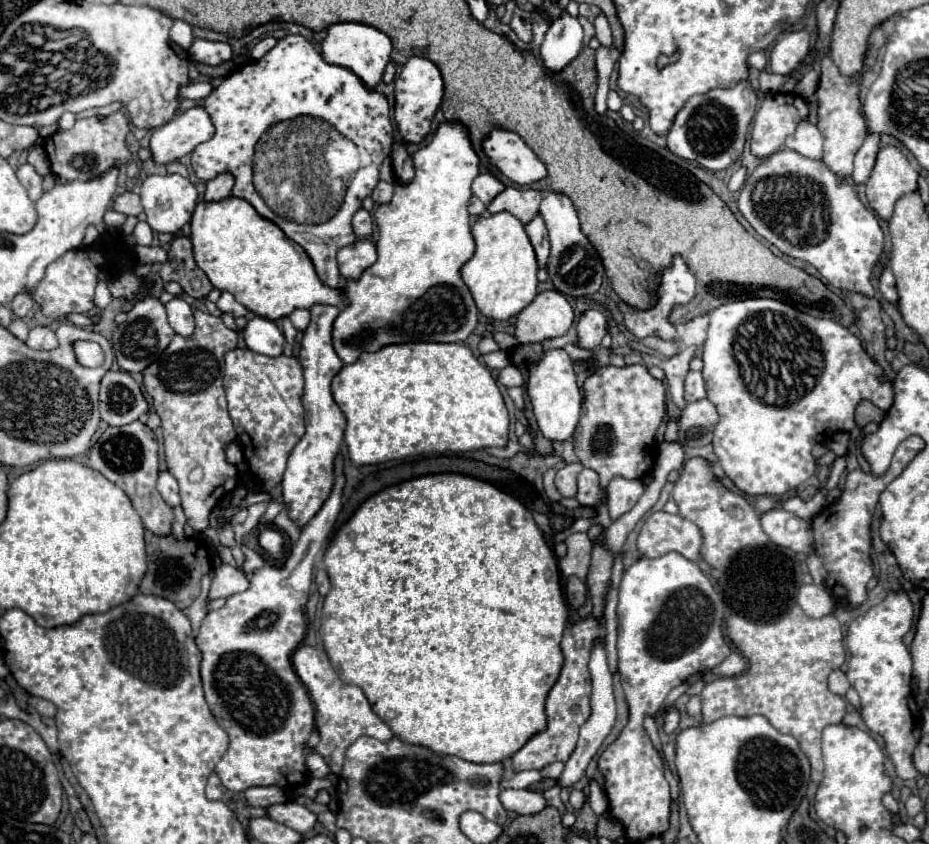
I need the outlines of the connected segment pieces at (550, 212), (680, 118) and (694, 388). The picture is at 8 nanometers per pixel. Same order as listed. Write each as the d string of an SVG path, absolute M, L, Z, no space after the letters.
M547 193L539 205L539 213L543 215L545 225L549 229L551 255L547 261L547 271L555 289L561 291L563 295L573 295L573 297L585 297L595 293L601 287L605 269L603 269L599 253L589 243L589 239L581 233L579 217L571 199L561 193Z
M749 79L739 81L731 89L709 89L709 93L693 95L673 119L673 125L665 137L671 153L683 159L697 161L709 171L727 169L743 153L745 137L749 133L751 119L755 115L757 95Z
M689 371L685 379L685 401L699 401L705 397L705 381L701 371Z

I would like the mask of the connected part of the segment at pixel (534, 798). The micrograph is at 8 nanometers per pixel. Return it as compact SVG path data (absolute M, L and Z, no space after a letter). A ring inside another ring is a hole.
M503 789L499 799L507 811L515 811L519 815L533 815L547 807L545 797L531 789Z

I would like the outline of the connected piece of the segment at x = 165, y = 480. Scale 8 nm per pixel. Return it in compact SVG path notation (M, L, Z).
M167 469L161 471L161 475L159 475L159 479L157 479L157 491L161 493L161 497L163 497L171 507L179 505L179 485L177 485L175 477L173 477Z

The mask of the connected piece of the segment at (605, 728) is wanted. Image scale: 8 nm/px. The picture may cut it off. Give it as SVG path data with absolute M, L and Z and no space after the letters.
M595 639L593 651L591 651L591 659L589 659L589 673L591 673L591 685L593 685L593 693L591 693L591 717L581 725L579 731L579 741L575 745L575 751L571 753L569 761L565 763L565 771L561 773L559 781L563 787L569 787L573 783L577 783L583 777L585 767L589 765L589 761L593 759L593 755L599 751L599 747L603 745L605 737L609 735L613 723L615 723L615 699L613 699L613 685L611 685L611 671L607 665L607 653L605 653L605 643L603 639Z

